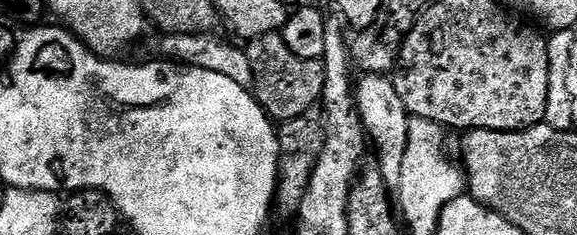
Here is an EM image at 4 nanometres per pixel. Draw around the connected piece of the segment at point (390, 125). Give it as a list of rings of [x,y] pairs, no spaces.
[[[364,75],[354,85],[356,109],[364,124],[367,140],[376,148],[375,164],[380,170],[382,179],[387,183],[389,190],[399,190],[402,183],[402,159],[406,159],[406,143],[408,142],[409,114],[398,99],[398,91],[391,80],[384,75]]]

